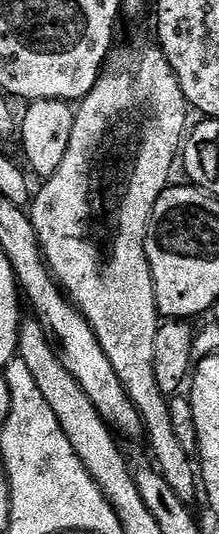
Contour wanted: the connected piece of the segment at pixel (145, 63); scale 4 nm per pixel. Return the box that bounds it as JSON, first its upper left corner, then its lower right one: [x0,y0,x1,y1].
[29,40,201,506]

